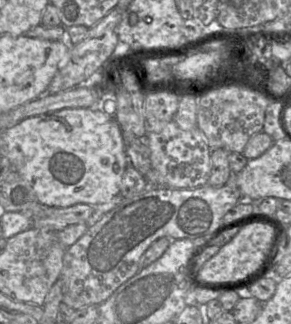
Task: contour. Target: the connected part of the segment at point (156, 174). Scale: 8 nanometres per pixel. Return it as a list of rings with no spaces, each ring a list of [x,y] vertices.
[[[171,121],[161,132],[147,133],[146,142],[151,153],[151,169],[143,176],[150,187],[197,188],[207,185],[212,150],[198,127],[184,131]]]

